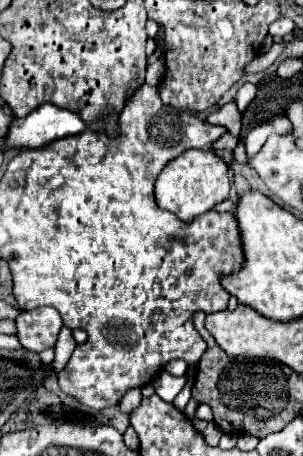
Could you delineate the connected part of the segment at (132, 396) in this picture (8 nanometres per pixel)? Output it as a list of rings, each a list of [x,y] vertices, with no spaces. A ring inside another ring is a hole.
[[[130,389],[130,391],[120,399],[118,407],[120,407],[122,413],[130,415],[130,413],[140,405],[140,401],[142,401],[142,393],[140,393],[140,389]]]

